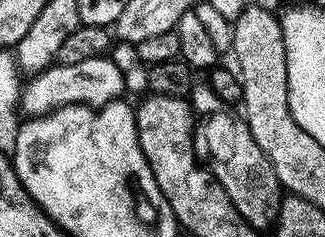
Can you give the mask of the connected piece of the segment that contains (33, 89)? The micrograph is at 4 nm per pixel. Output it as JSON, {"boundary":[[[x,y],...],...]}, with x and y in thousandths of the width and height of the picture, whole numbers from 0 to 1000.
{"boundary":[[[342,236],[265,249],[255,266],[191,274],[163,270],[160,287],[138,291],[95,329],[83,363],[71,363],[58,409],[58,456],[86,473],[89,498],[132,494],[206,443],[280,443],[305,451],[335,443],[345,426],[372,422],[385,405],[375,300],[351,270]]]}

